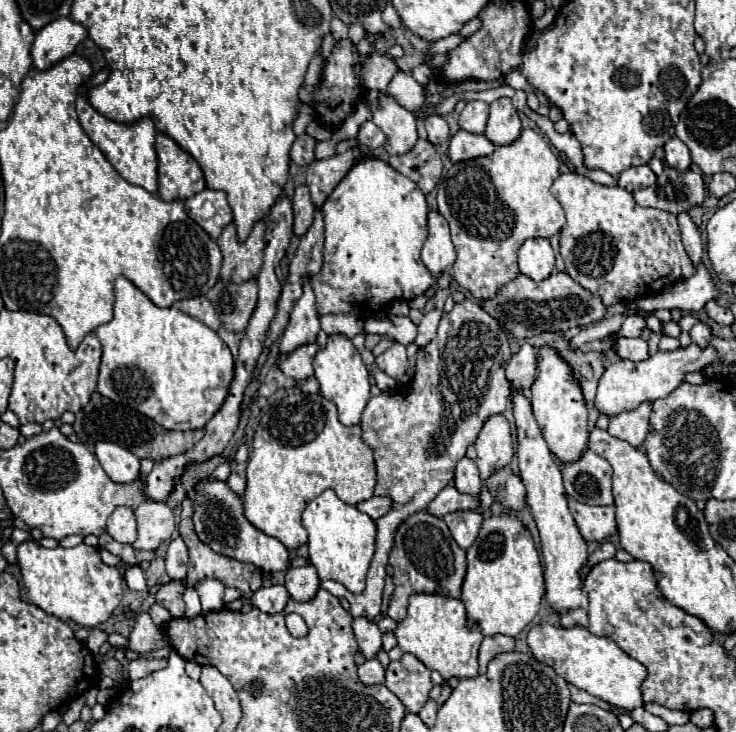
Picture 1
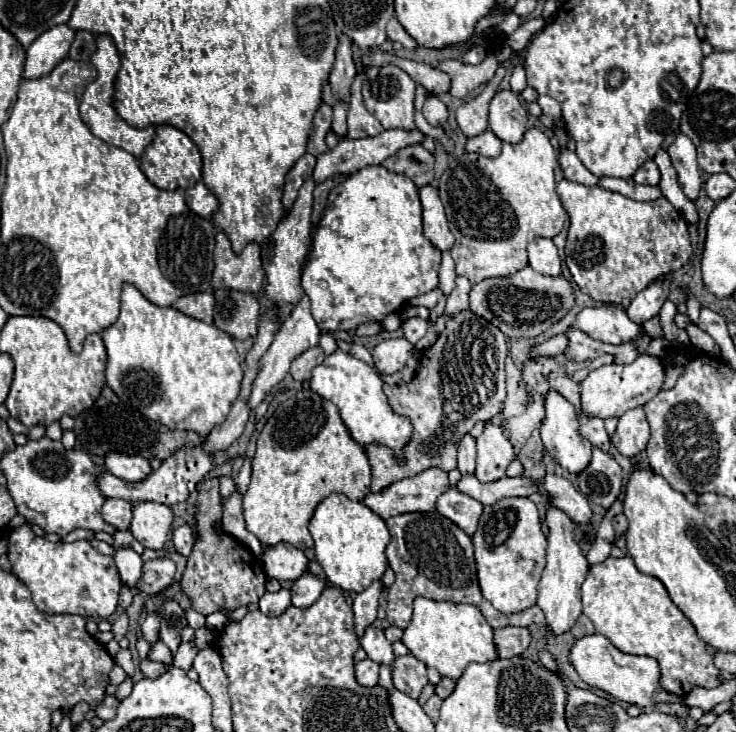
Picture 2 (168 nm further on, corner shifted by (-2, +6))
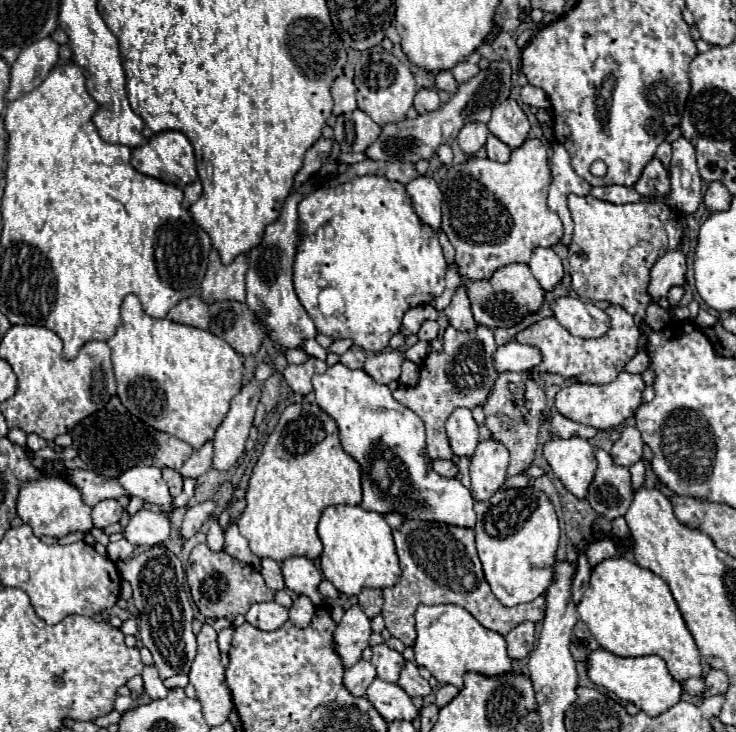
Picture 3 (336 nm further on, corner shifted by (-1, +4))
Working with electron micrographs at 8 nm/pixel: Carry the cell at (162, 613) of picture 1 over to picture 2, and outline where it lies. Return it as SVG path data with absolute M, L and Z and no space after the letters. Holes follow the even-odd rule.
M149 614L141 624L143 638L149 642L149 646L157 642L157 628L159 628L159 614Z

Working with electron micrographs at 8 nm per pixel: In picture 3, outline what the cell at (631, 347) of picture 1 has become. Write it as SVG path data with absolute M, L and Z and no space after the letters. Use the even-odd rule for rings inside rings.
M558 298L554 304L554 318L578 338L602 338L610 328L610 316L580 298Z

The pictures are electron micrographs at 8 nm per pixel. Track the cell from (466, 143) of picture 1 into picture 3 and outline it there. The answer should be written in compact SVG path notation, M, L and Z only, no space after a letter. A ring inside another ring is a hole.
M490 134L488 140L486 140L486 154L488 154L490 160L506 162L510 158L510 148L504 142L500 142L496 136Z

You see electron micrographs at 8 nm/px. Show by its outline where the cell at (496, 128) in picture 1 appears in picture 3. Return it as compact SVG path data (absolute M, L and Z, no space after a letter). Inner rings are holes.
M508 98L492 110L488 130L510 148L518 148L530 132L530 122L518 102Z

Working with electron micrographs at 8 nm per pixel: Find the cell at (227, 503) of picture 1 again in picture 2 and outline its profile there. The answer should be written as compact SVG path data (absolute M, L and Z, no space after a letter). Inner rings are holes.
M285 542L265 548L263 558L267 576L275 580L295 582L297 578L301 578L301 574L309 572L309 558L303 554L303 550Z

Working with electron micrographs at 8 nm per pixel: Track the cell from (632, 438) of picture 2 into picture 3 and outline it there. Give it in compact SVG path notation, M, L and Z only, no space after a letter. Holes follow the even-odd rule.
M624 426L620 438L614 442L610 456L620 466L632 466L642 458L644 442L640 438L640 430L636 426Z

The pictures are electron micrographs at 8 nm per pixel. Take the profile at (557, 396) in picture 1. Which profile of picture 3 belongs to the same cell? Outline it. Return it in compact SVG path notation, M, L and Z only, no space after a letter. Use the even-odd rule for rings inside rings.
M550 438L544 444L544 456L556 478L574 496L584 498L588 484L596 472L594 448L588 440L580 438Z

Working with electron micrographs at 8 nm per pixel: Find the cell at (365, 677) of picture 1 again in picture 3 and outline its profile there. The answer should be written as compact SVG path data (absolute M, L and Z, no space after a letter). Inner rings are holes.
M358 660L352 668L346 670L344 686L354 696L364 696L374 678L376 678L376 668L370 662L366 662L366 660Z

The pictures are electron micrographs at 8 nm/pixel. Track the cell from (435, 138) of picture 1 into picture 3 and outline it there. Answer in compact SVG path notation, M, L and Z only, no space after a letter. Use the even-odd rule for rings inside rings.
M418 90L416 98L414 98L414 108L418 110L418 114L426 114L426 112L434 112L440 108L440 98L436 90Z

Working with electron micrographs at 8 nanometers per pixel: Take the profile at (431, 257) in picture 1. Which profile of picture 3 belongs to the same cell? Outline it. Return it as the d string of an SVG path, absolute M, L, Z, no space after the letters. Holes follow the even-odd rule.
M418 176L416 180L412 180L406 186L412 202L414 202L414 210L418 214L418 218L428 224L432 230L440 230L440 202L442 202L442 192L438 188L438 184L432 178L426 176Z

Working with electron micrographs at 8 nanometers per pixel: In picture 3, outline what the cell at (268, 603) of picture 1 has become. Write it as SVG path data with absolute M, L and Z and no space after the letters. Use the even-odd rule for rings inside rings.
M274 600L254 604L246 614L246 622L250 622L252 626L256 626L260 630L276 630L286 620L288 620L288 610Z

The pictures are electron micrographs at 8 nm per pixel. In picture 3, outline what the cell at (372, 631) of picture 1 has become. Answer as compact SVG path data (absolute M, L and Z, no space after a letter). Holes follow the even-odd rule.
M378 644L378 646L372 646L372 664L376 666L380 680L396 682L404 666L404 658L400 652L388 648L386 644Z

